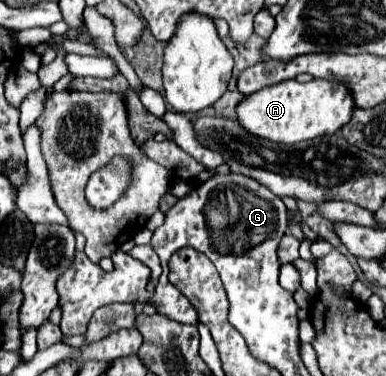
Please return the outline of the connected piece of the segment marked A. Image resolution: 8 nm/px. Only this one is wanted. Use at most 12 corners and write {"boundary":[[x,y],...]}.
{"boundary":[[287,80],[247,96],[237,120],[281,144],[339,132],[343,82]]}

